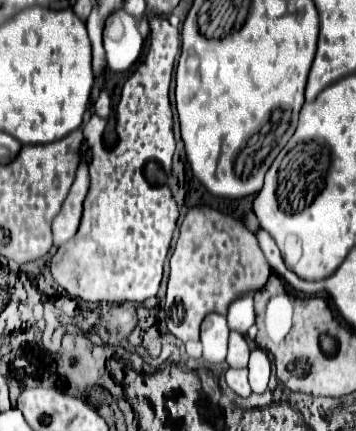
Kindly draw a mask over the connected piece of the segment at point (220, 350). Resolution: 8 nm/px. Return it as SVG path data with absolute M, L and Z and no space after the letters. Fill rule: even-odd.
M219 313L207 315L201 325L203 359L209 363L223 363L227 355L227 337L229 337L227 319Z

